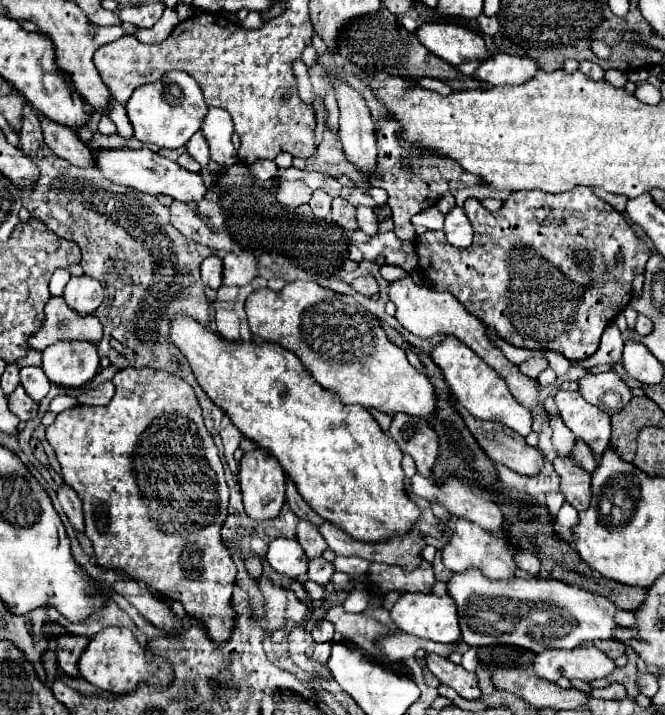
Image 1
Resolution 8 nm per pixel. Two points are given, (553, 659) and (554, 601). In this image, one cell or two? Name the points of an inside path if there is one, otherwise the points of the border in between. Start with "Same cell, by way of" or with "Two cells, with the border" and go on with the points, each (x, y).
Two cells, with the border (536, 655), (540, 654), (542, 651), (545, 651), (548, 648), (571, 649), (576, 648), (577, 646), (582, 646), (584, 644), (593, 644)

